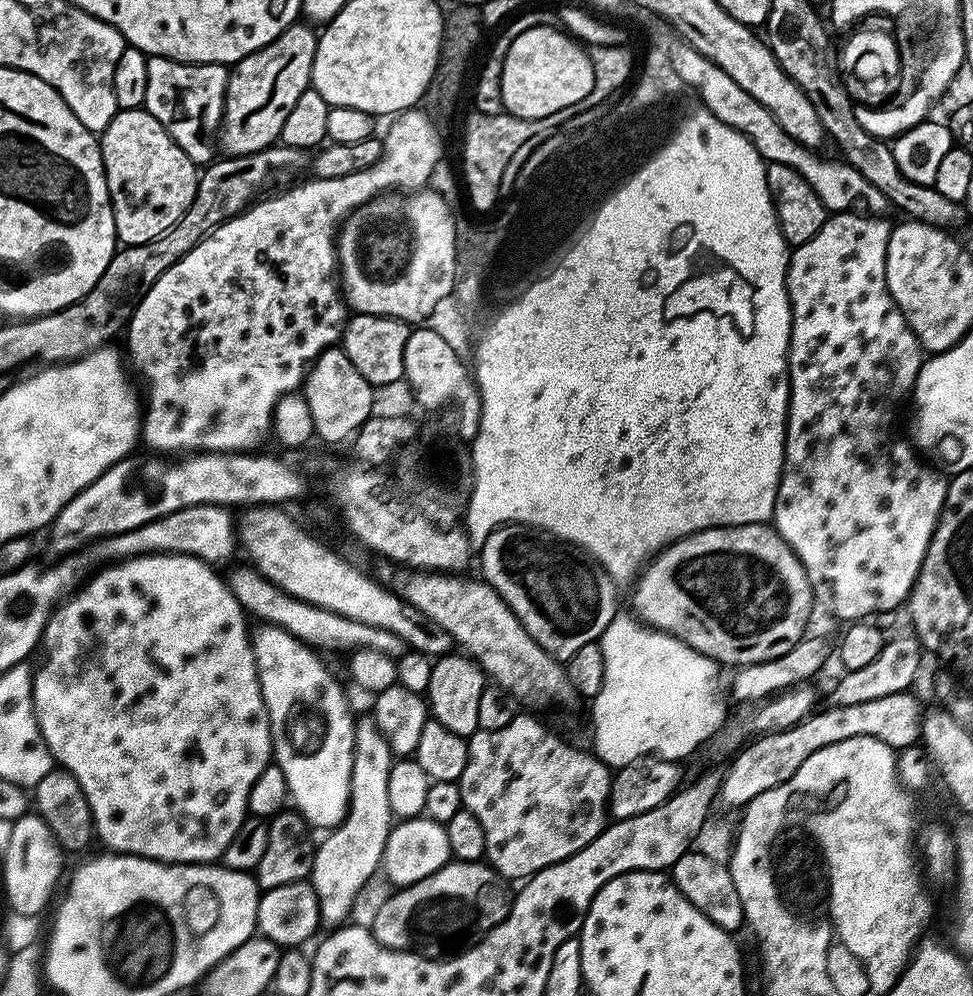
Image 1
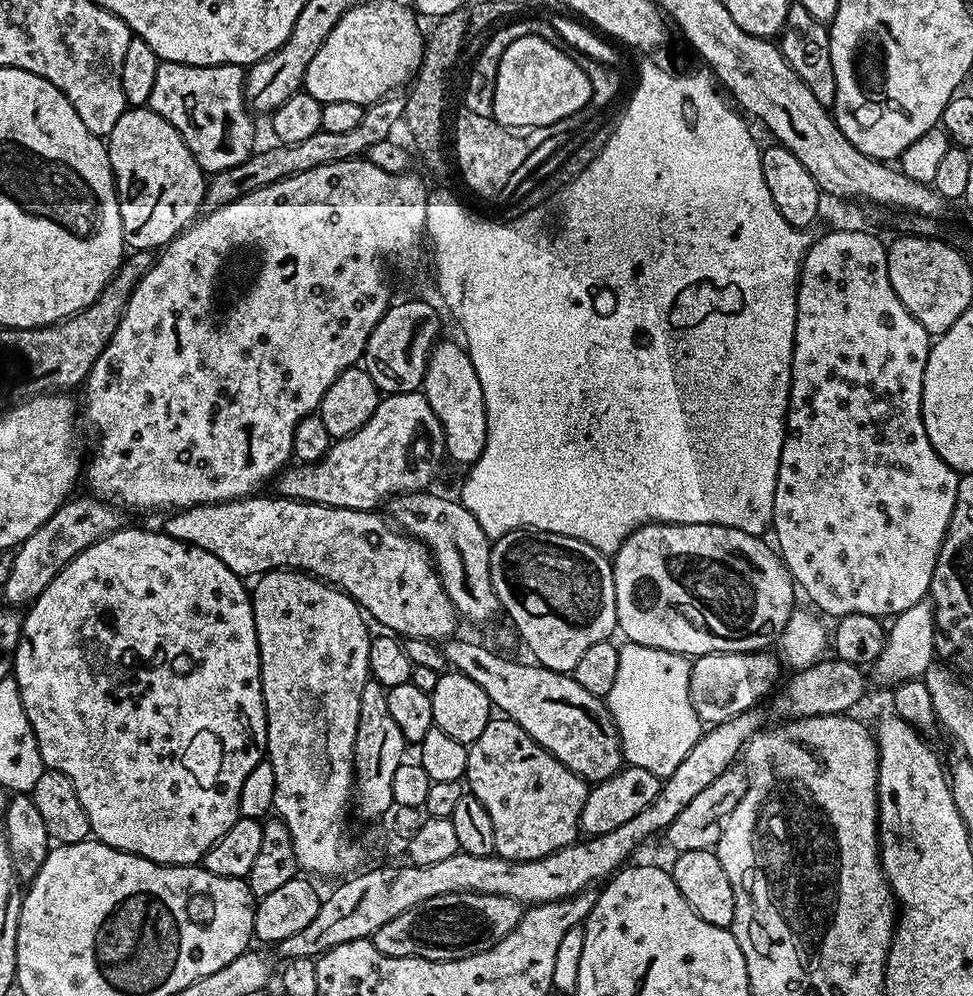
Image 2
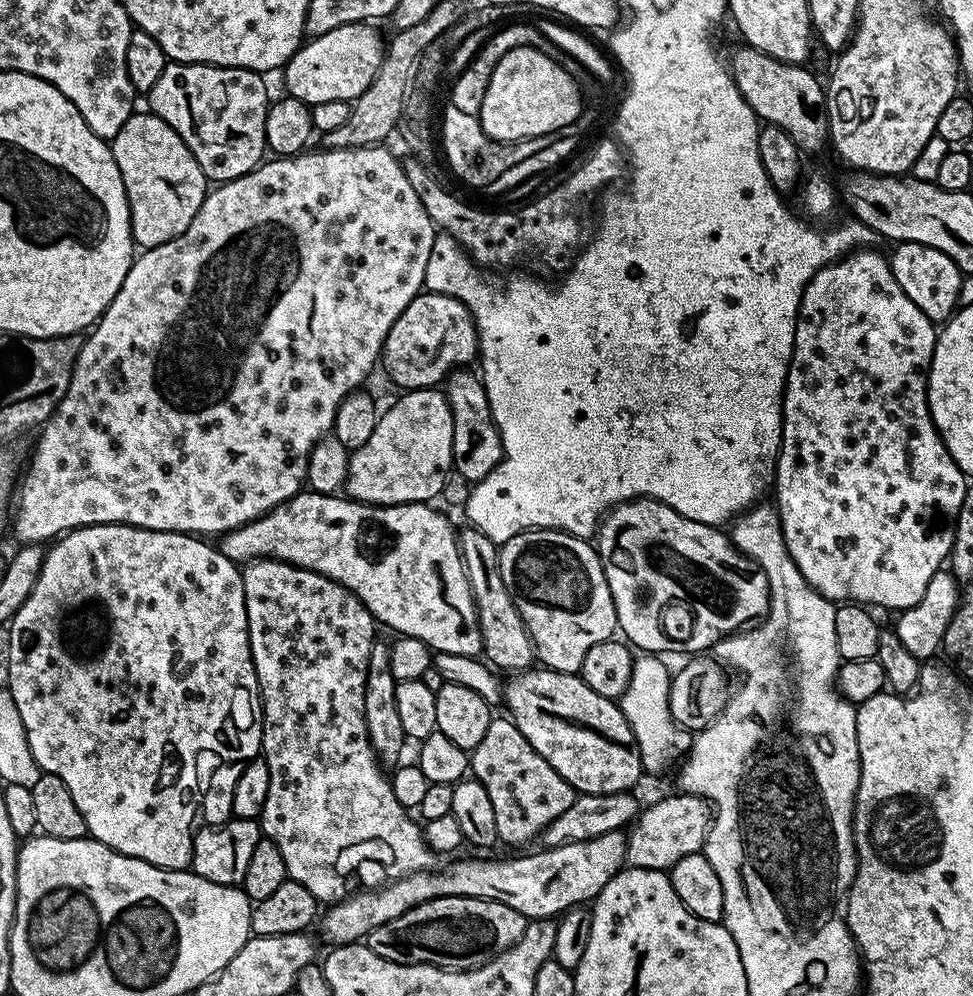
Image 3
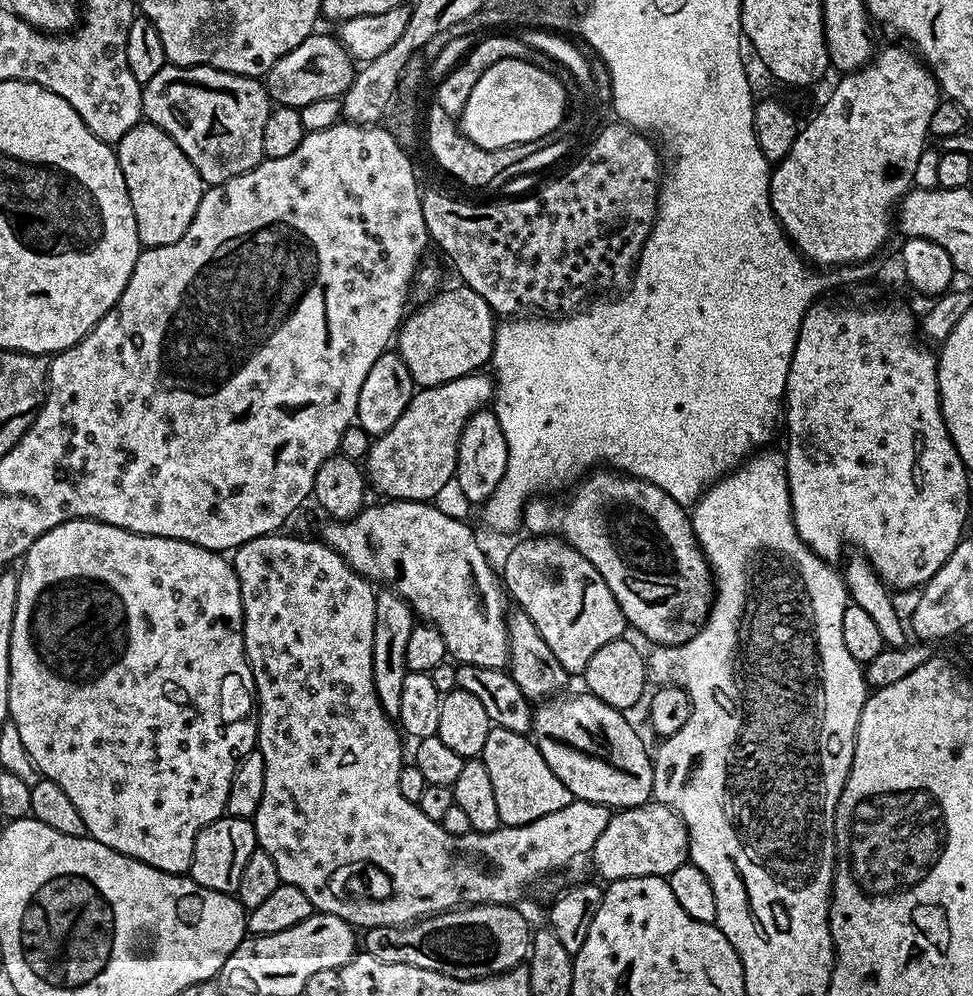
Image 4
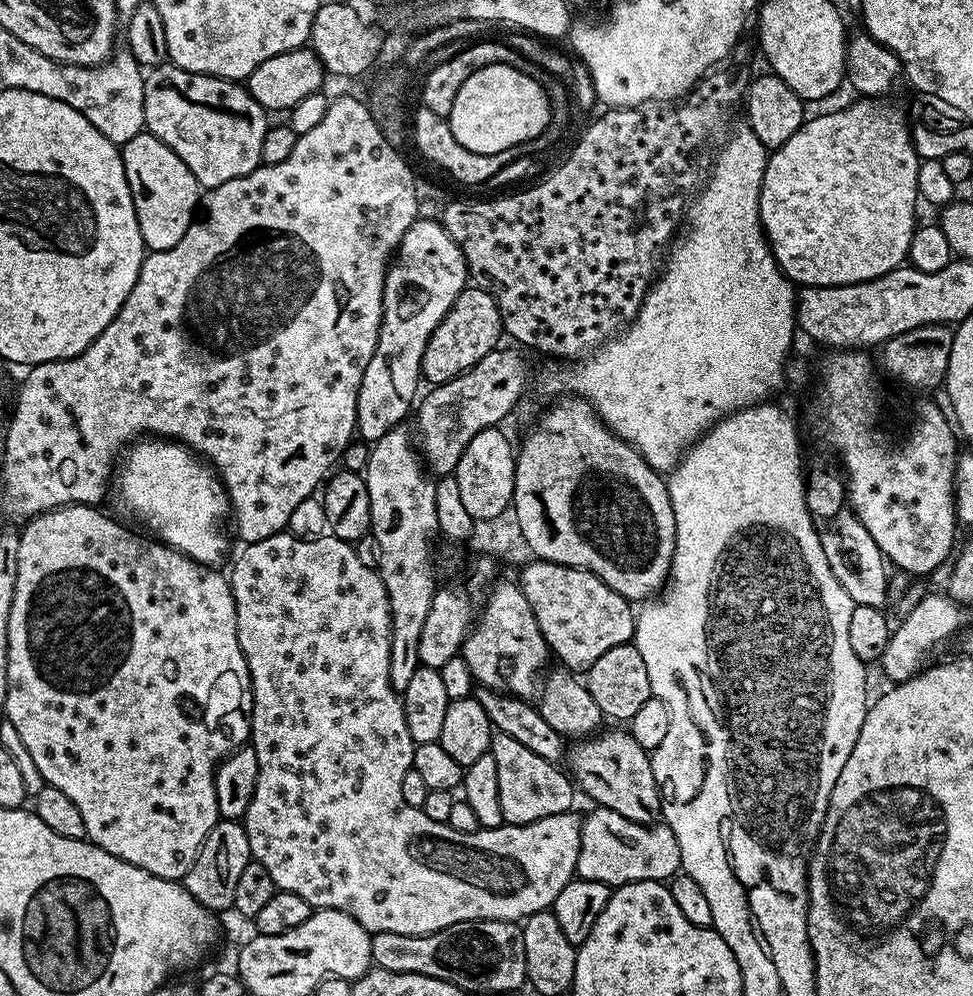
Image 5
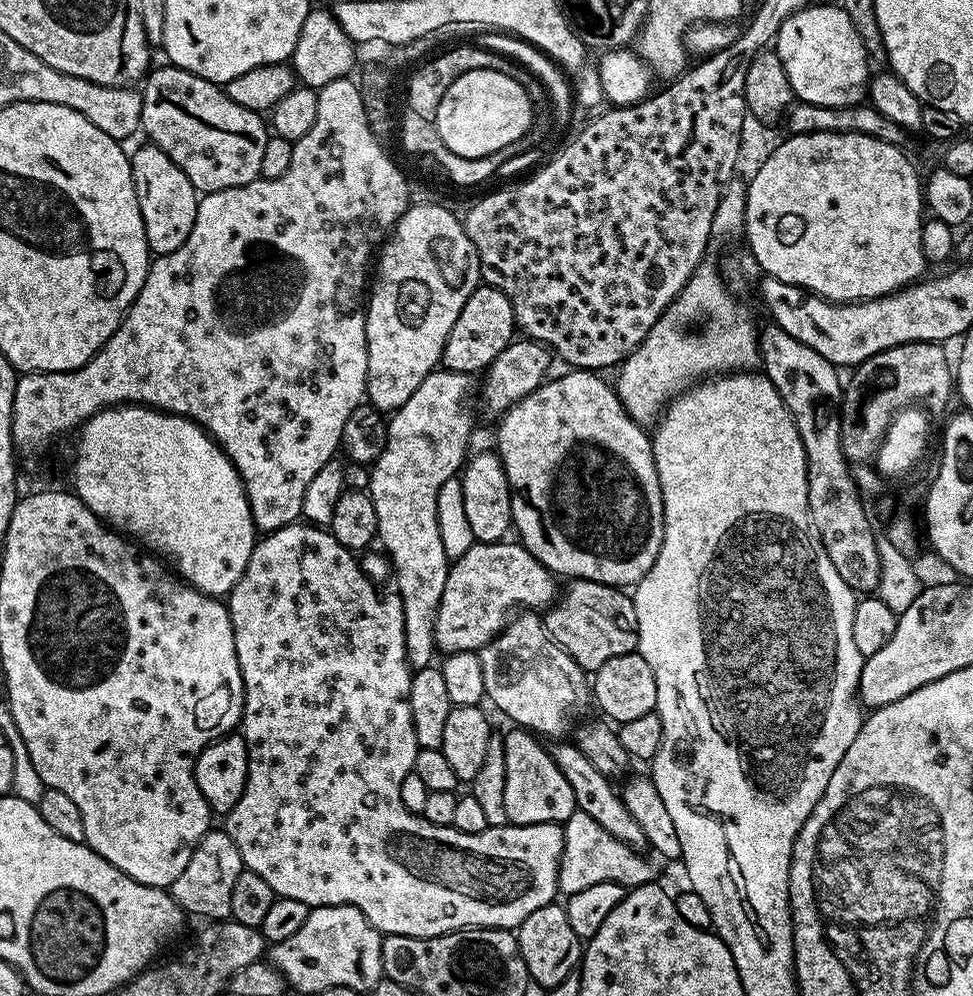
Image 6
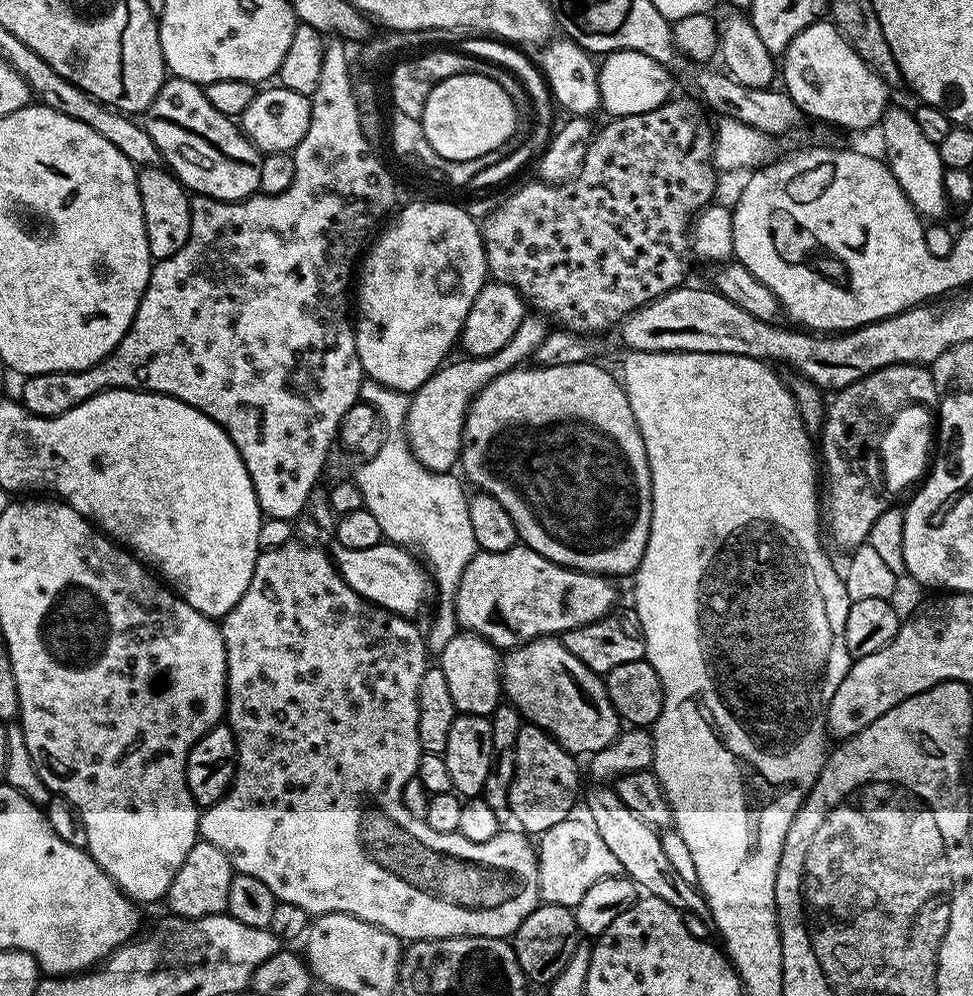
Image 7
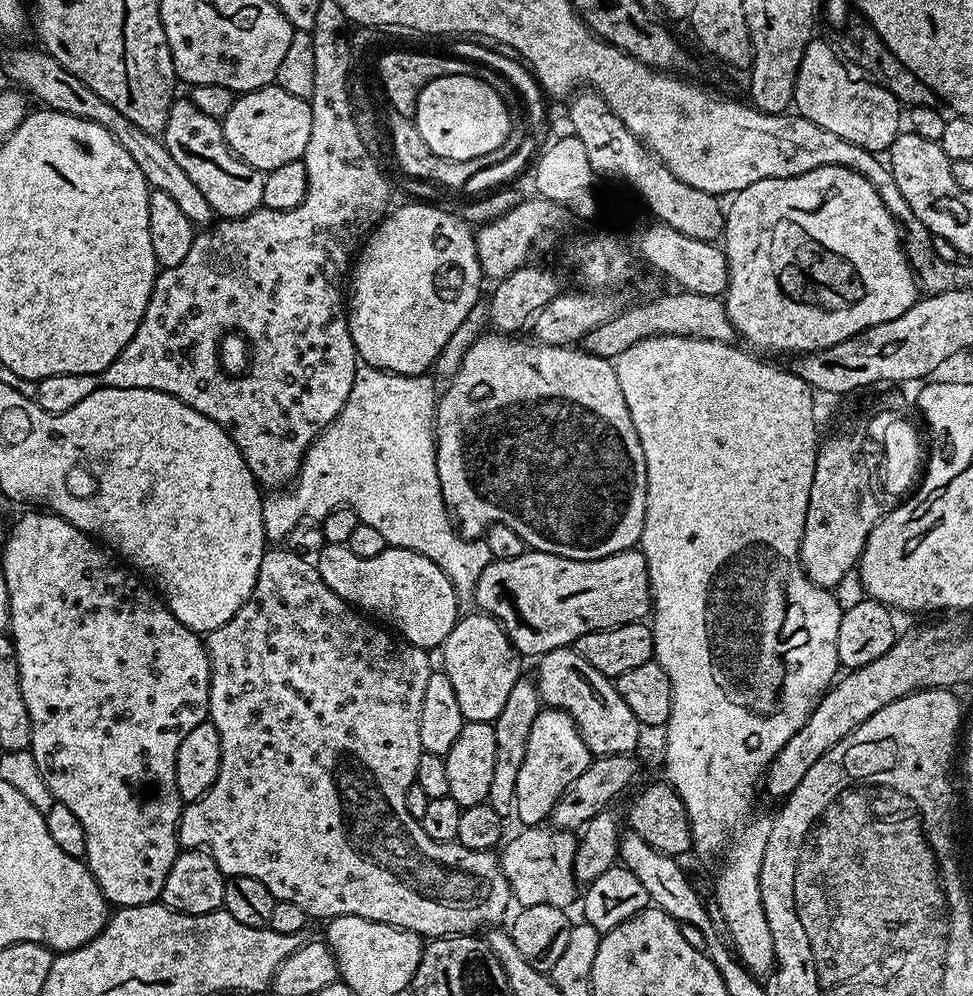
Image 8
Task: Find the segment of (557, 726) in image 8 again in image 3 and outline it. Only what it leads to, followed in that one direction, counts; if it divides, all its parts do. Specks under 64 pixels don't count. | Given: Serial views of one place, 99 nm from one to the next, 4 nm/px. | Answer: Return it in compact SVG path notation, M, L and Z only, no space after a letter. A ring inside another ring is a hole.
M494 718L482 742L471 749L470 772L475 780L486 786L486 794L494 805L499 843L524 844L535 836L537 839L554 818L566 814L578 793L546 758L542 758L542 754L538 754L538 750L534 750L534 746L530 746L530 742L526 742L511 719L503 719Z

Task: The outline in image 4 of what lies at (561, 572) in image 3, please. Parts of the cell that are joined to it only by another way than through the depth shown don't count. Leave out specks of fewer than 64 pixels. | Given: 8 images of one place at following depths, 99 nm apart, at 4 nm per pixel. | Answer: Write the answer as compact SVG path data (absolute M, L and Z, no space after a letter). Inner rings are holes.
M529 535L528 540L521 539L511 551L506 566L502 571L502 584L507 595L516 599L515 603L527 614L530 622L538 626L538 634L550 646L554 658L562 662L562 666L570 674L583 674L590 658L594 653L602 650L606 642L614 642L625 635L626 621L610 586L598 574L596 567L577 548L571 548L562 538L555 535L533 536Z

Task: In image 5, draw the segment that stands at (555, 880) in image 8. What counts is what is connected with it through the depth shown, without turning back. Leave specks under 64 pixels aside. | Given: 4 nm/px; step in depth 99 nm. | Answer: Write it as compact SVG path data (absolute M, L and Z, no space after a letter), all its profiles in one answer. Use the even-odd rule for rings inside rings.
M593 807L593 812L583 817L578 850L578 862L576 863L576 876L582 880L602 882L609 886L633 884L643 880L659 880L668 882L681 871L680 851L678 850L678 838L666 826L649 826L630 822L622 814L618 814L609 808Z

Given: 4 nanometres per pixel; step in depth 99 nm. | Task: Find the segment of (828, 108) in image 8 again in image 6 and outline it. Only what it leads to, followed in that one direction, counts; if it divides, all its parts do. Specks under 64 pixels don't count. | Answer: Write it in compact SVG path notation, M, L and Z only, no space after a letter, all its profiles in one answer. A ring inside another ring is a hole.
M832 4L805 6L793 16L787 16L782 22L774 41L776 57L790 78L793 97L805 104L825 104L831 108L848 106L853 103L852 95L863 89L870 79L868 72L868 52L864 49L864 40L856 29L857 21L849 14L847 7L835 8Z

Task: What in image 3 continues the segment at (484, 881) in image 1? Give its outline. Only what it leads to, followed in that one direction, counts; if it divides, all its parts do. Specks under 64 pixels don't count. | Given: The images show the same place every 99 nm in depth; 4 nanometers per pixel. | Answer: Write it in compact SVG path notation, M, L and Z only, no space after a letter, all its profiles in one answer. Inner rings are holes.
M443 896L422 902L406 910L406 914L401 914L399 918L378 926L378 930L370 930L366 943L370 950L374 950L374 954L378 954L378 958L386 958L390 962L433 964L439 968L477 968L514 946L518 938L522 938L529 923L527 916L518 914L518 910L502 902L465 896Z

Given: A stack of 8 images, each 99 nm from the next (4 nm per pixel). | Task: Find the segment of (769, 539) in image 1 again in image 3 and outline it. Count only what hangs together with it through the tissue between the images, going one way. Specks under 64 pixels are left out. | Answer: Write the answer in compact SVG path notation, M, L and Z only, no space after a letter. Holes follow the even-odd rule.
M637 498L626 500L615 506L609 507L603 513L599 521L600 533L594 539L594 547L600 553L600 561L606 574L606 582L610 586L610 594L614 598L616 607L616 622L623 639L627 641L633 649L644 654L665 654L664 652L690 652L688 654L704 654L715 649L716 643L723 640L729 634L735 634L745 626L759 621L768 615L770 611L770 597L768 595L768 575L760 571L753 561L743 555L739 548L732 543L727 535L719 532L719 527L702 520L691 520L678 510L666 506L660 500L649 500L647 498Z

